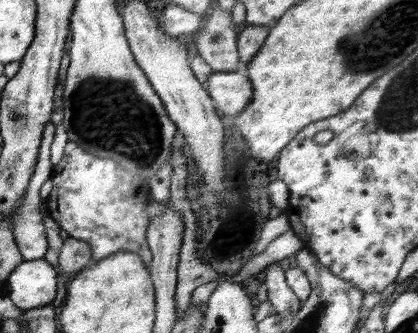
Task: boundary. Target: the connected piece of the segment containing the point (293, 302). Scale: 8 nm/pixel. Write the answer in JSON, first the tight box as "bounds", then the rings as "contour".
{"bounds":[265,262,302,317],"contour":[[[270,262],[266,266],[265,281],[268,287],[268,299],[279,316],[290,317],[299,311],[302,302],[286,284],[285,272],[277,262]]]}

